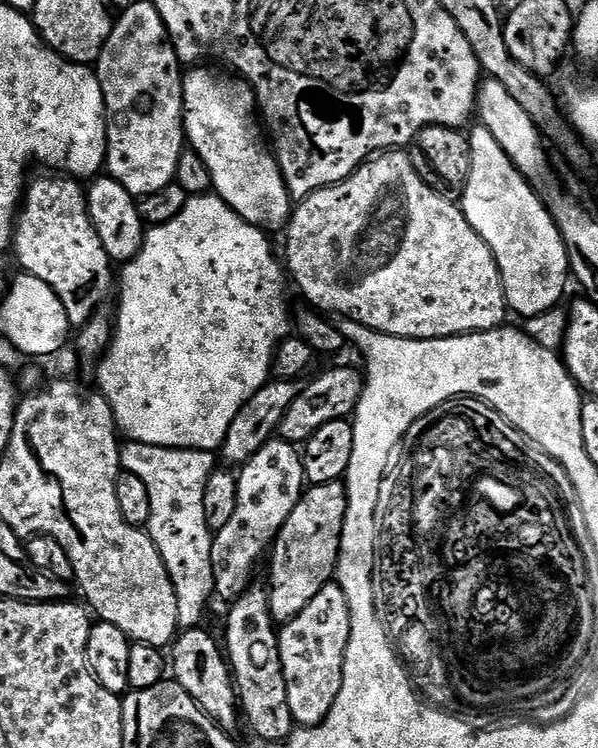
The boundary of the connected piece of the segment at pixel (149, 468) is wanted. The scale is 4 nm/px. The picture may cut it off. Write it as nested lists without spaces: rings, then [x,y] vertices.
[[[127,441],[120,449],[121,469],[137,474],[149,491],[151,514],[146,531],[170,574],[178,598],[179,629],[183,631],[199,627],[204,622],[206,608],[214,600],[216,591],[212,565],[214,531],[206,522],[203,504],[207,480],[217,467],[215,459],[217,457],[211,452],[180,451],[132,441]]]

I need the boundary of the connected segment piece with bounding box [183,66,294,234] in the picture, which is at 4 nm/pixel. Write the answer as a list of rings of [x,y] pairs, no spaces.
[[[192,66],[183,73],[184,135],[191,151],[197,152],[202,162],[206,162],[206,170],[210,170],[215,195],[222,197],[242,219],[257,228],[263,228],[268,234],[273,234],[272,232],[278,231],[279,228],[280,231],[287,229],[294,211],[294,201],[288,194],[282,170],[262,131],[252,87],[248,85],[247,80],[237,78],[227,71],[215,72],[212,68],[204,67],[208,66]]]

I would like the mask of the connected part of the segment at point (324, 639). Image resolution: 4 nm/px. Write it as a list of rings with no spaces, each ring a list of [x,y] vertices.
[[[339,584],[322,586],[310,603],[288,624],[279,629],[282,673],[285,674],[287,701],[295,723],[301,728],[318,726],[328,717],[334,702],[338,702],[338,690],[342,690],[342,670],[346,662],[346,646],[350,642],[350,602]]]

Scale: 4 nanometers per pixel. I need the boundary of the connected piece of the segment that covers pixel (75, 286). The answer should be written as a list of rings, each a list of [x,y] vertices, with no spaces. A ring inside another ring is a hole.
[[[44,174],[41,180],[27,185],[22,196],[22,203],[16,217],[16,231],[14,233],[14,253],[20,259],[25,273],[50,286],[54,294],[58,294],[58,302],[68,315],[69,325],[79,330],[109,299],[108,295],[114,292],[114,262],[106,254],[102,246],[102,238],[98,238],[98,230],[94,230],[94,222],[88,213],[88,198],[85,189],[75,179],[61,178],[56,174]]]

